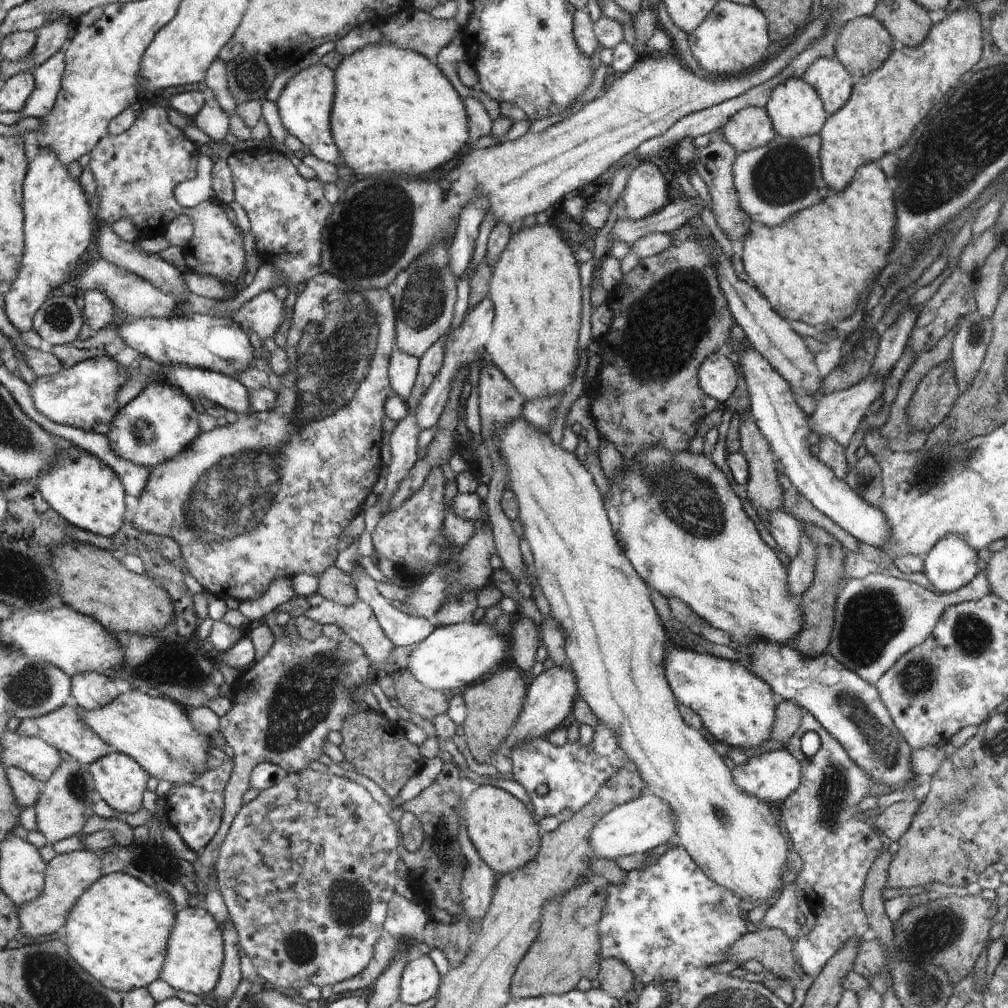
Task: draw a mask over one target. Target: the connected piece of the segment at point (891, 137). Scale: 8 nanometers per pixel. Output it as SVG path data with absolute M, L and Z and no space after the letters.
M968 7L969 10L953 12L933 24L926 38L917 47L910 48L895 42L893 52L878 70L854 81L847 103L828 116L820 132L821 177L830 192L842 192L862 165L876 163L887 152L902 148L912 136L916 124L928 116L930 108L938 104L938 100L960 80L960 76L978 64L982 56L982 25L976 7Z

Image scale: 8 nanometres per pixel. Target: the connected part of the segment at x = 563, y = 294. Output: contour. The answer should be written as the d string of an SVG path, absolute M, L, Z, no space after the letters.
M525 224L520 230L511 235L509 243L503 248L499 254L498 260L493 266L493 273L491 274L489 297L492 299L494 305L495 317L493 320L493 329L490 338L485 344L485 354L492 364L498 367L502 374L516 387L516 390L521 394L524 401L530 399L543 398L543 396L555 395L557 392L565 393L570 388L572 382L572 374L574 367L578 365L577 359L577 342L578 331L580 328L580 312L581 312L581 285L580 273L578 273L579 263L575 259L573 250L569 244L562 238L560 230L555 229L550 224Z

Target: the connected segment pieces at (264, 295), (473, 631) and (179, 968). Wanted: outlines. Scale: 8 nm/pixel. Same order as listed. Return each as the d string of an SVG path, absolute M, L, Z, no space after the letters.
M270 290L259 292L246 301L231 319L234 319L244 332L256 332L263 341L265 338L273 338L275 332L282 327L286 314L282 294Z
M468 621L455 625L444 625L434 629L412 650L408 658L408 669L419 680L435 691L456 690L476 682L480 676L496 672L510 646L500 631L484 621Z
M204 904L180 907L175 914L175 930L168 943L167 962L164 963L159 978L176 990L209 994L215 990L219 976L222 975L225 950L219 921L204 908Z

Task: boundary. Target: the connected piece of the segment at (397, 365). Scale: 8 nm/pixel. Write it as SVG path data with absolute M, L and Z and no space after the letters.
M400 349L394 350L389 358L388 374L394 393L398 393L406 400L415 385L419 359L406 354Z

